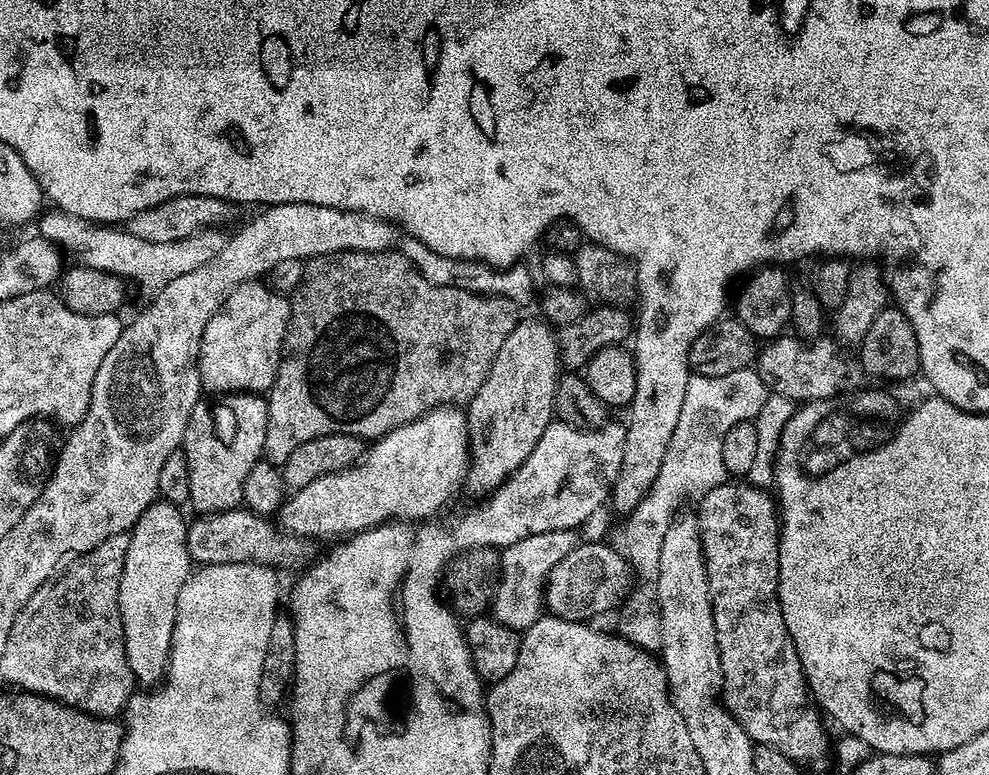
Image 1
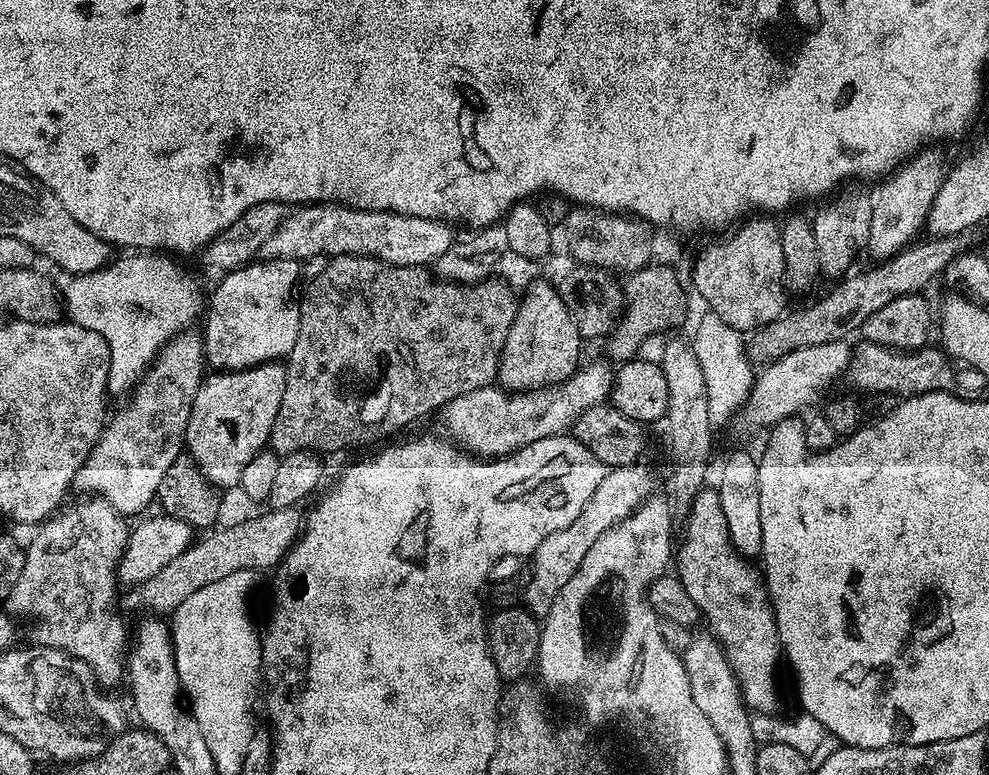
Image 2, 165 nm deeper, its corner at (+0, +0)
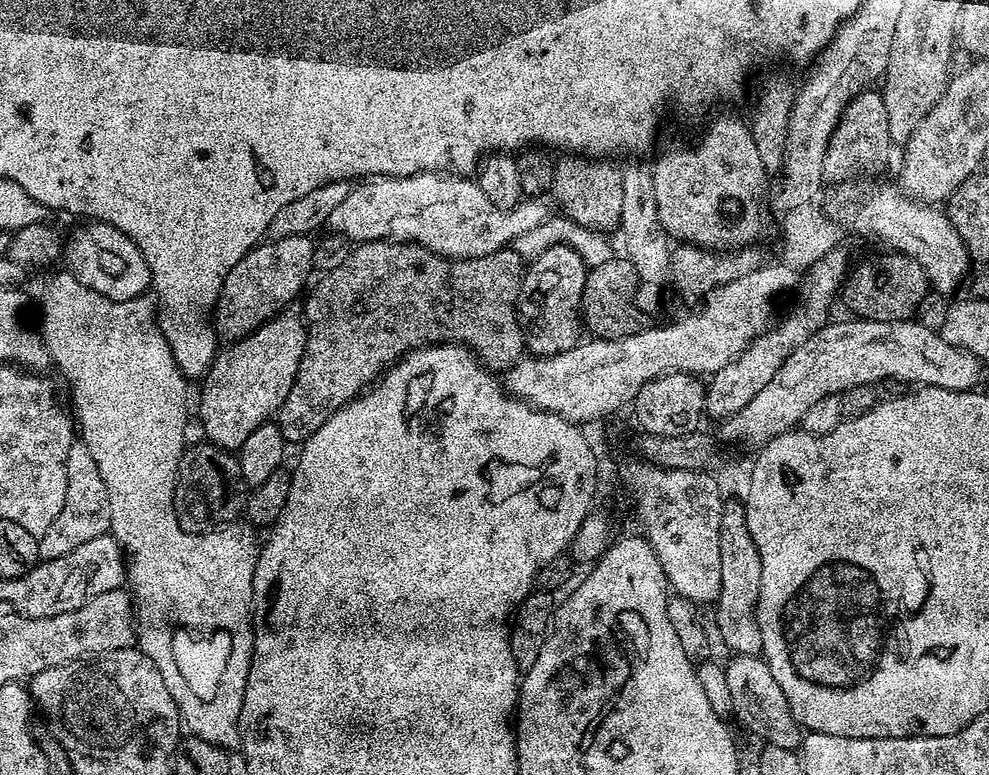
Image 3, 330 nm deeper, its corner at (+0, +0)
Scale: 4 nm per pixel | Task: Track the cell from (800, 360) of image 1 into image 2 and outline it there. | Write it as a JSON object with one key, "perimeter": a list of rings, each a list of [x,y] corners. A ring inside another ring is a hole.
{"perimeter":[[[864,342],[861,345],[860,349],[855,349],[852,362],[848,365],[846,380],[856,388],[865,388],[865,393],[881,392],[900,400],[931,392],[951,392],[963,397],[969,395],[967,386],[960,384],[960,376],[956,373],[957,365],[939,347],[936,349],[925,346],[913,352],[895,352],[892,348],[877,344]]]}

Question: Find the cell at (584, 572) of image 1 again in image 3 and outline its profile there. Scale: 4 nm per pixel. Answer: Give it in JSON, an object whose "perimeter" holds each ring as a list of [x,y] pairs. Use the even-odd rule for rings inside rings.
{"perimeter":[[[733,655],[731,659],[732,661],[725,663],[723,667],[730,702],[733,703],[731,715],[734,719],[736,718],[746,731],[753,732],[764,744],[799,749],[802,726],[790,710],[790,702],[786,702],[782,686],[778,686],[774,674],[770,674],[770,666],[759,655]]]}

